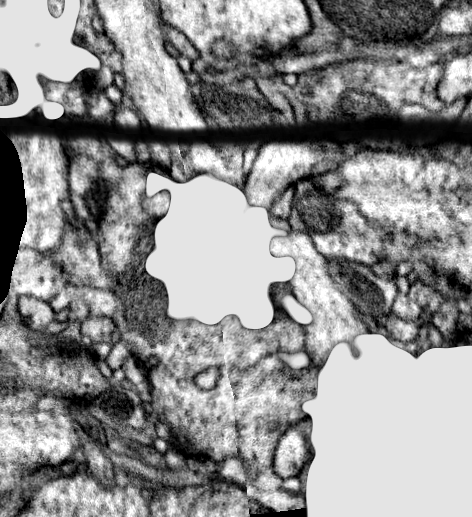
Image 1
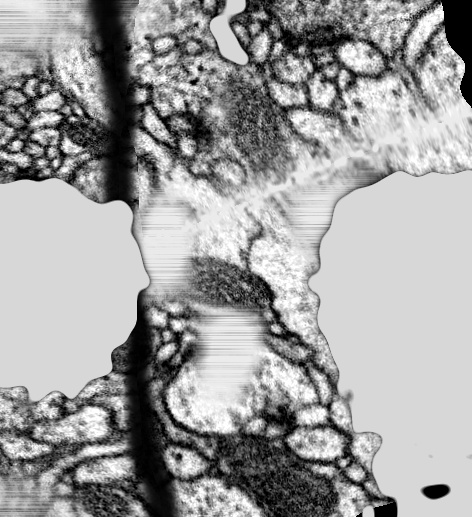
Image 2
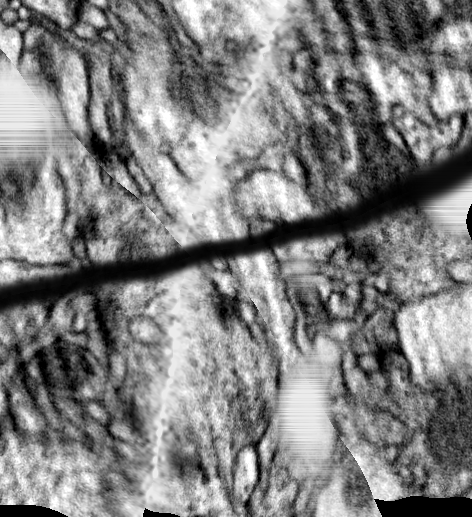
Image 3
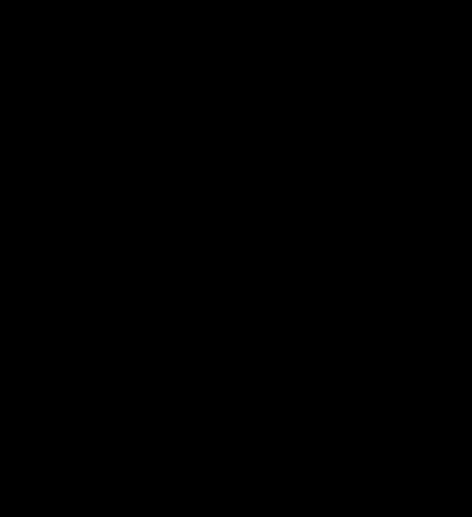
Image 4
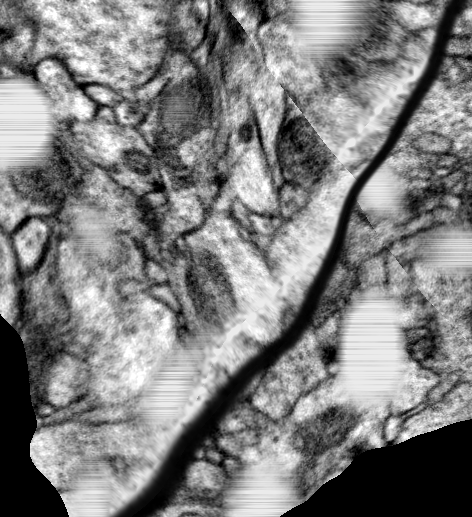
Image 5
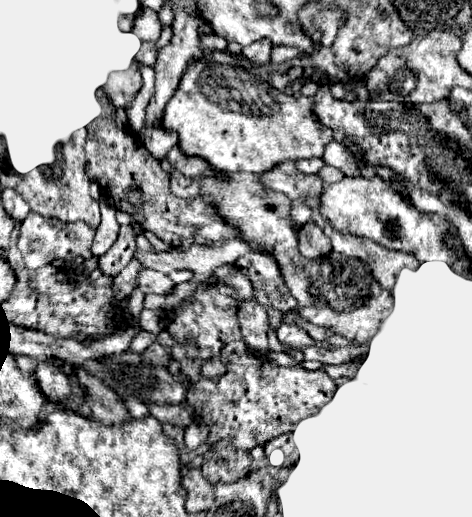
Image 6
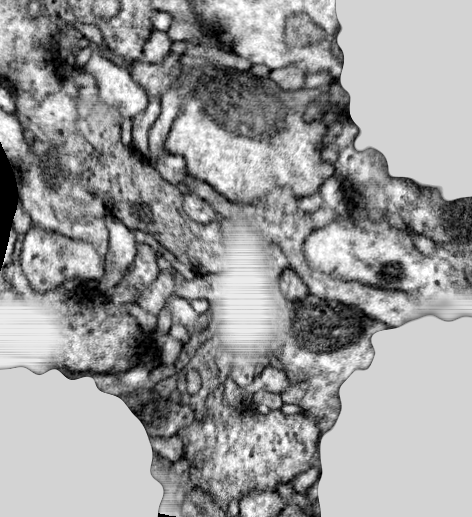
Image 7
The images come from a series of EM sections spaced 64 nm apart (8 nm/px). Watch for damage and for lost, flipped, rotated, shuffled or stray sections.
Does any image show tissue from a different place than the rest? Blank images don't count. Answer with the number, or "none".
none

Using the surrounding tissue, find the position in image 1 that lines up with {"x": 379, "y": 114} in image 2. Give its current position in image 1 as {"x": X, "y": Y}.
{"x": 39, "y": 270}

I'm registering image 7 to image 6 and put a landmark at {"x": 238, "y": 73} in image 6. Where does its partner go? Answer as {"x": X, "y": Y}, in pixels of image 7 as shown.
{"x": 259, "y": 96}

